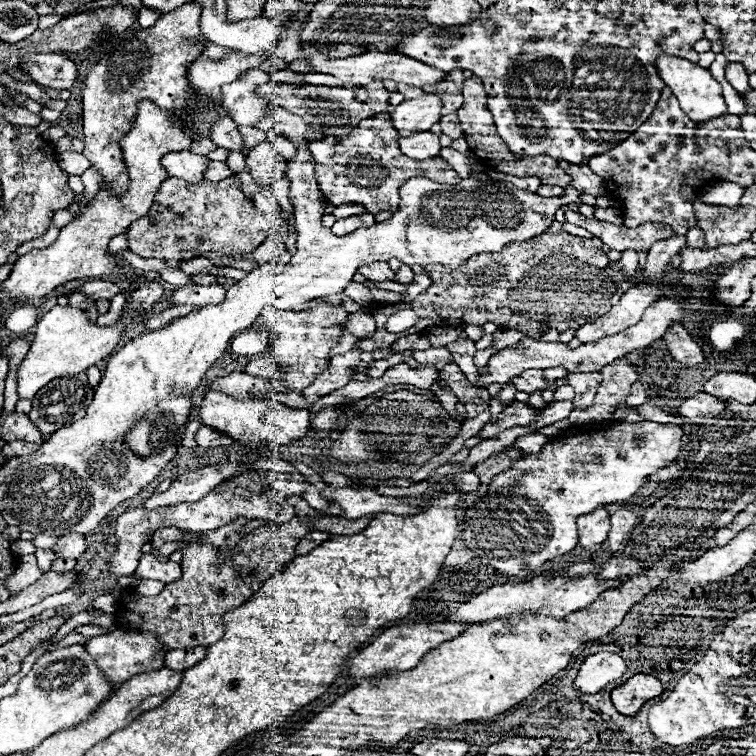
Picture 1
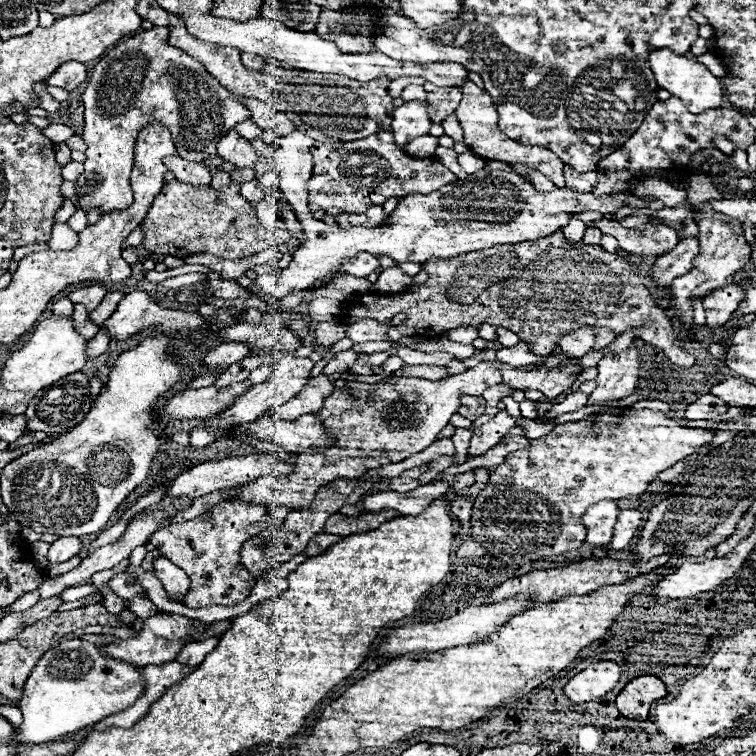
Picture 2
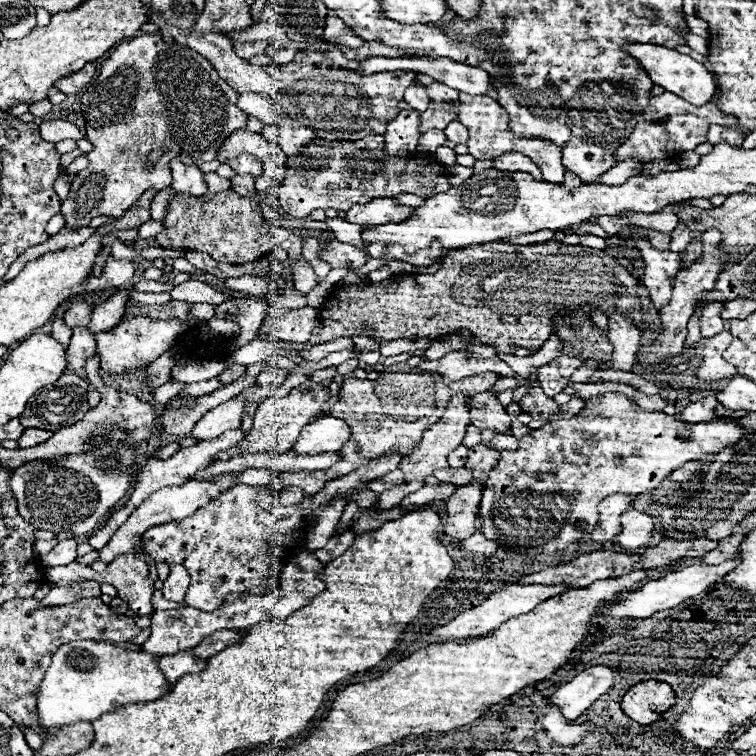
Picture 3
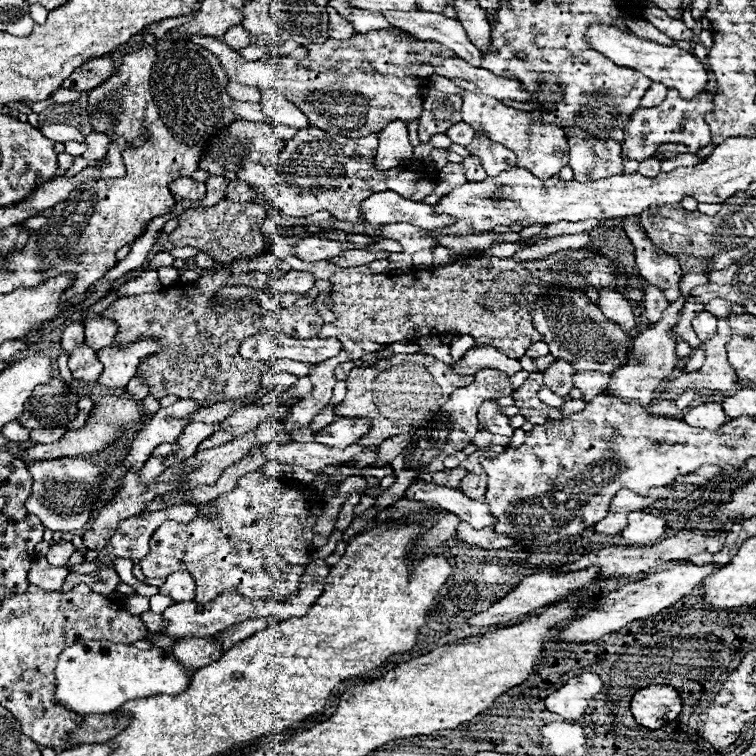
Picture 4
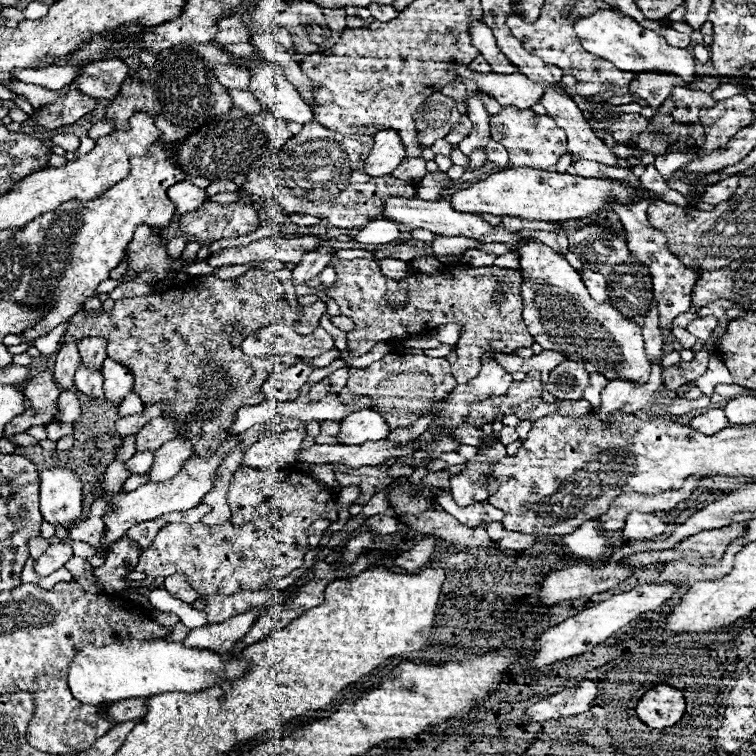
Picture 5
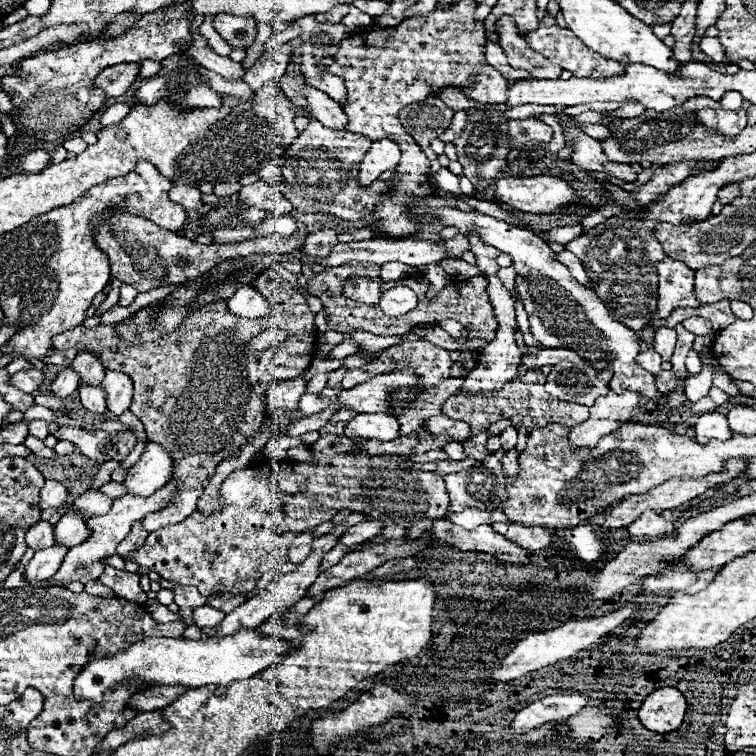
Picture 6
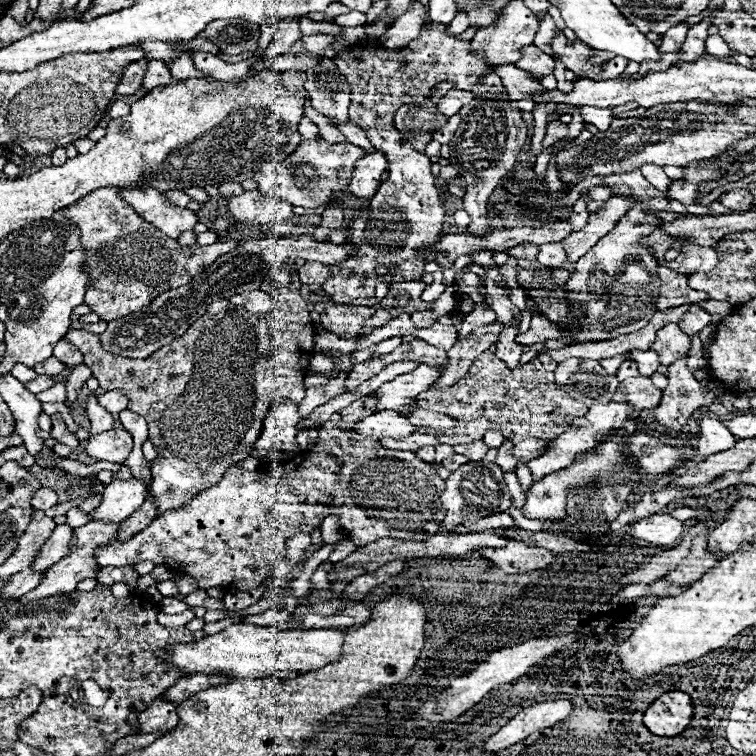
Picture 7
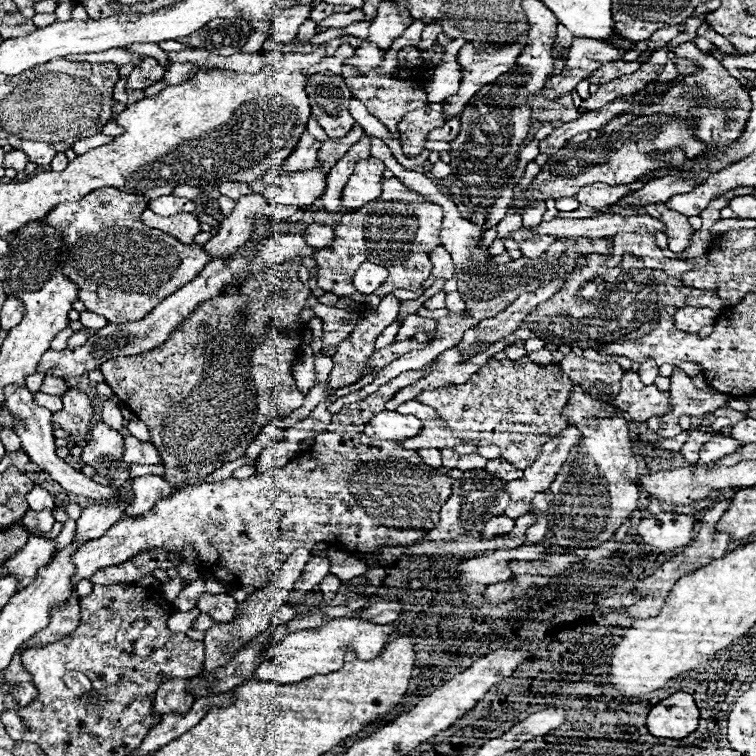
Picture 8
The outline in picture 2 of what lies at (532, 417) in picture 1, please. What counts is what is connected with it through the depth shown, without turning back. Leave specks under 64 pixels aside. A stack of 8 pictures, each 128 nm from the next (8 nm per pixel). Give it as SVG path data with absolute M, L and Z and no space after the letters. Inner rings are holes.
M500 410L490 422L486 422L484 426L480 426L480 428L474 430L468 454L470 456L482 456L482 454L486 454L486 450L490 450L492 446L496 446L496 440L500 440L512 426L514 426L514 418L506 410Z

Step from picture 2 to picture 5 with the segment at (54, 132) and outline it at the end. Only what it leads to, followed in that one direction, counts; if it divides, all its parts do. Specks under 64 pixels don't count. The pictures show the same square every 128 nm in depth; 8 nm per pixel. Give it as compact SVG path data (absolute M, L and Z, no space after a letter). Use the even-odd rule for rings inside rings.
M56 134L52 136L52 142L62 146L66 152L74 152L80 146L80 138L74 134Z

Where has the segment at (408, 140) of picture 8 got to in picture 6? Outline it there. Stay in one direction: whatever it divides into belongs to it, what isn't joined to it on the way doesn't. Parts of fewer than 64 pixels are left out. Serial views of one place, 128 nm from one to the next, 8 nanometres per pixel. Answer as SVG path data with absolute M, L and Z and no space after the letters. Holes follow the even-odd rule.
M430 96L422 102L408 104L400 112L400 122L406 128L406 132L422 146L428 148L428 144L444 134L454 118L454 110L450 110L438 96Z

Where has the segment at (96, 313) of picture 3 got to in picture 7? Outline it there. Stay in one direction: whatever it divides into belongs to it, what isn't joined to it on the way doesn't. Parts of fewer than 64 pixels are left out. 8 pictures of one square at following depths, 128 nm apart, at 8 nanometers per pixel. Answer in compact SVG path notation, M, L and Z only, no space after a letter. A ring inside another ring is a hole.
M84 364L74 366L74 370L72 370L72 374L68 376L68 382L66 382L66 386L68 386L68 398L66 398L66 404L68 404L68 406L70 406L72 400L78 398L80 390L82 390L82 387L88 378L92 378L92 370L90 370L88 366L84 366Z

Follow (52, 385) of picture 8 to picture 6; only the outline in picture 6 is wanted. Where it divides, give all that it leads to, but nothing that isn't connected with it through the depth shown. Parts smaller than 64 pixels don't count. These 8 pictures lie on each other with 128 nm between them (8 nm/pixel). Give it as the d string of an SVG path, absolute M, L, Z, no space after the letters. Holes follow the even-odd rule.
M32 368L32 370L22 370L22 372L14 374L14 376L10 376L8 382L10 382L10 386L14 386L14 388L26 392L26 394L32 394L32 392L36 392L40 388L42 380L44 380L42 370Z

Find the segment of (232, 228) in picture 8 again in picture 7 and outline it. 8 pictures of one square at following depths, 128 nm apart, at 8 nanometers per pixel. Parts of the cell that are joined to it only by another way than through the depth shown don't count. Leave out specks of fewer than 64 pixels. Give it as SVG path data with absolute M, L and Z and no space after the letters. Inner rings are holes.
M246 190L240 196L232 196L228 208L234 218L246 220L252 226L270 226L292 216L292 204L278 196L266 196L260 190Z

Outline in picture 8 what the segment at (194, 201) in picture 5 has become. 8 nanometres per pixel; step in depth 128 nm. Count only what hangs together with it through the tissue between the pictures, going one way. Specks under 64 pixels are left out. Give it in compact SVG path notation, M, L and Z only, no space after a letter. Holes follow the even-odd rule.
M168 194L168 196L150 200L148 208L158 216L174 216L174 214L182 214L182 212L194 212L194 202L188 198Z

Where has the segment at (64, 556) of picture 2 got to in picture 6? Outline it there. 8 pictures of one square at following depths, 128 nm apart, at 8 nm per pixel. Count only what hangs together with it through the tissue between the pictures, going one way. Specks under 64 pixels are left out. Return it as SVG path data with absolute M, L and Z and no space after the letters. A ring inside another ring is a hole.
M54 544L50 548L38 550L30 564L26 566L26 580L40 582L48 580L58 572L58 566L62 564L62 558L68 554L68 548L62 544Z

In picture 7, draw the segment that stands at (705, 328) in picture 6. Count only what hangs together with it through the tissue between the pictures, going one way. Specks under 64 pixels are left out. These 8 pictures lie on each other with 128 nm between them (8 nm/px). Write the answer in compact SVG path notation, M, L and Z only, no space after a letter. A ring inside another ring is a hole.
M692 306L692 308L678 320L678 326L680 326L688 336L698 334L698 332L704 330L708 324L712 324L710 314L704 312L704 310L698 308L698 306Z

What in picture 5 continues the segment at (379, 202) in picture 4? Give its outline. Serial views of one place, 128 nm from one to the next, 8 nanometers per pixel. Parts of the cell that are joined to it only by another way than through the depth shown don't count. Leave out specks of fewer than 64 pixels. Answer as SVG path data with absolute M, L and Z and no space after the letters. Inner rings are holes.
M390 196L384 200L384 208L382 208L382 218L392 220L396 224L404 224L410 228L426 228L438 236L466 236L466 238L474 238L480 242L506 242L506 244L518 244L520 238L514 232L508 232L504 226L492 228L488 222L482 220L482 216L478 214L466 214L466 212L456 212L448 200L440 200L440 202L426 202L420 198L402 198L402 196Z

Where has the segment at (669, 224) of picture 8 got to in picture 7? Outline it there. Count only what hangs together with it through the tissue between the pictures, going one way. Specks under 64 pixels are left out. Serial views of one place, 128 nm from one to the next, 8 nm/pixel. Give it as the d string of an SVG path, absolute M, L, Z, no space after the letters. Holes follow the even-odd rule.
M632 170L626 174L610 174L606 180L606 186L612 186L612 194L630 194L638 202L648 202L650 208L658 212L670 212L670 204L664 198L664 192L656 190L646 178L640 174L640 170Z

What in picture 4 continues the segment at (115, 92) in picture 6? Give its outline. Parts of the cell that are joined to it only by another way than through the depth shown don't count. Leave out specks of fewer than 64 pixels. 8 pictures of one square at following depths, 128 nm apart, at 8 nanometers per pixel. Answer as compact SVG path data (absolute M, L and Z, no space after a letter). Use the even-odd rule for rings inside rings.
M92 58L86 64L82 64L78 70L74 70L74 74L66 82L62 82L62 88L78 92L92 90L104 80L108 80L112 74L114 74L114 64L110 58Z

